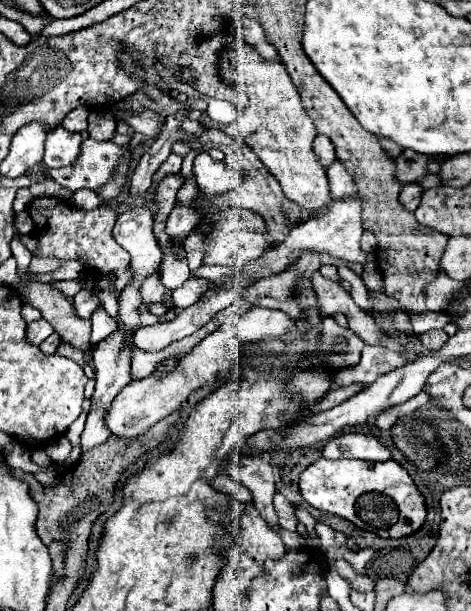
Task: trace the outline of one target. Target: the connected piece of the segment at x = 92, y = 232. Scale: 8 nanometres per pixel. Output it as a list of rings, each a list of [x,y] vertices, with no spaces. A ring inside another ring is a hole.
[[[40,197],[40,199],[32,199],[28,211],[36,223],[36,233],[40,233],[38,249],[36,249],[38,255],[60,257],[60,259],[84,257],[88,267],[94,273],[114,273],[116,275],[116,291],[122,291],[122,287],[130,281],[128,277],[130,275],[128,273],[130,255],[112,239],[112,227],[118,215],[114,209],[96,207],[92,211],[82,211],[64,199]]]

